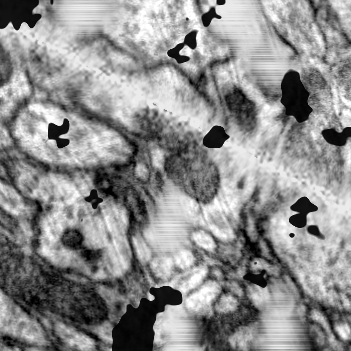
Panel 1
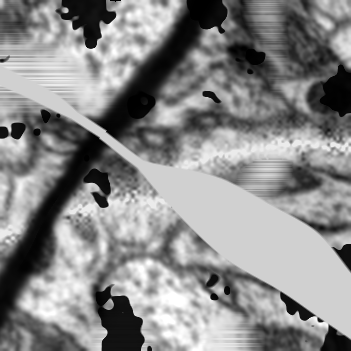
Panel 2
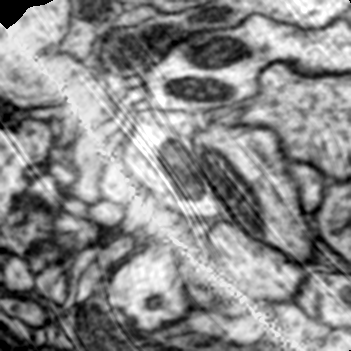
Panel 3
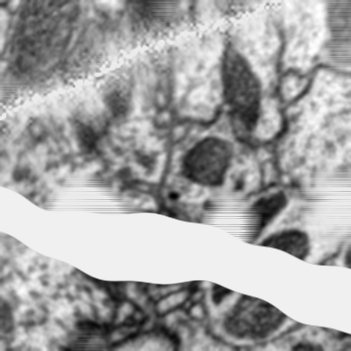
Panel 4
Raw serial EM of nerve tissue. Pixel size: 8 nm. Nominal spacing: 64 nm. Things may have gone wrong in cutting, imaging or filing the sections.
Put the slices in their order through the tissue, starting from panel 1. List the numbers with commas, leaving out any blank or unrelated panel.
1, 3, 4, 2

